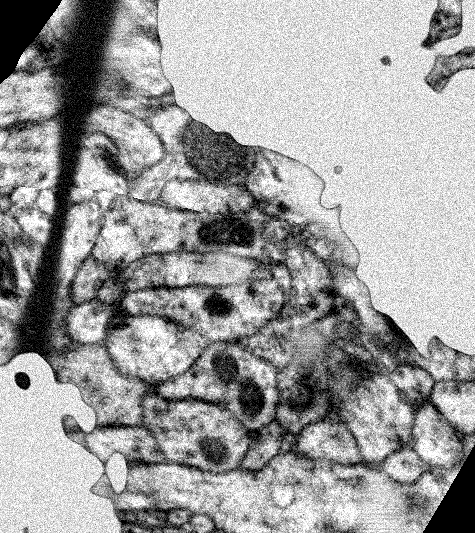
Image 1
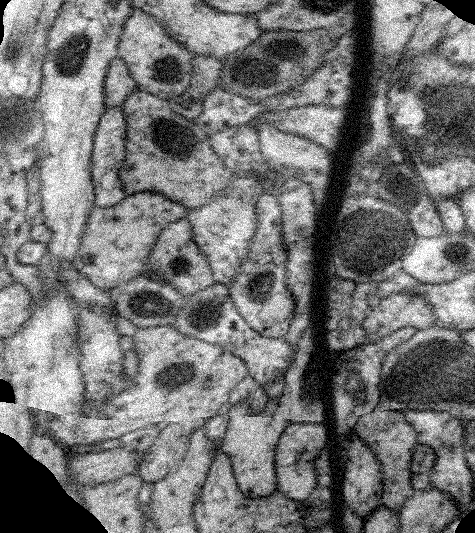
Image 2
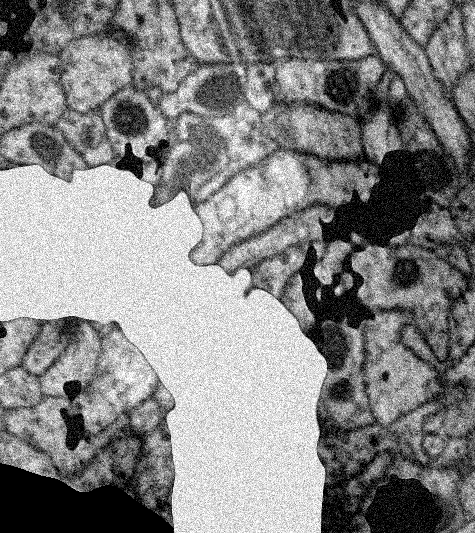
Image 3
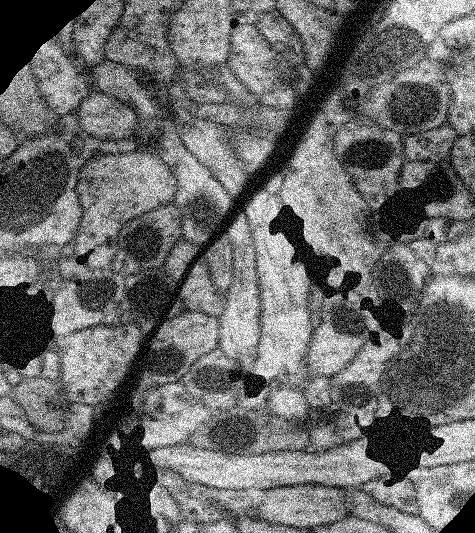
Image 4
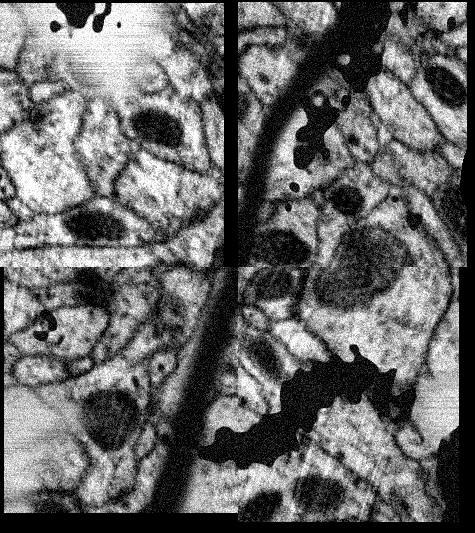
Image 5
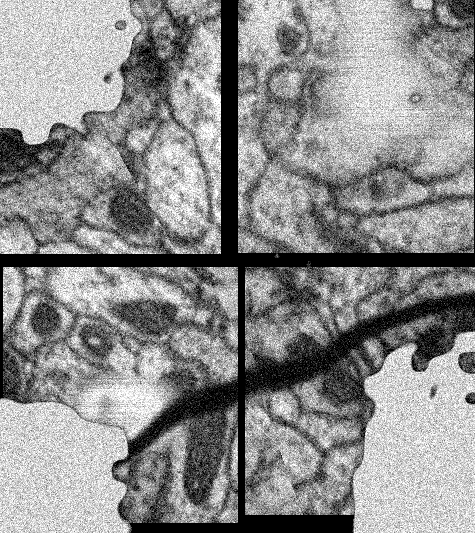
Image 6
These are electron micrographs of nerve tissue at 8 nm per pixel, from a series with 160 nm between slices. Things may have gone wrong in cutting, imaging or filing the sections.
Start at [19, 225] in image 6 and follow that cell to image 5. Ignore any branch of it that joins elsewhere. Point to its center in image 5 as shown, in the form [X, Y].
[361, 138]

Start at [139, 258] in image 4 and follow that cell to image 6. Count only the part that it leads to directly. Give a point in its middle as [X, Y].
[286, 84]

